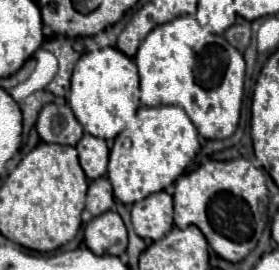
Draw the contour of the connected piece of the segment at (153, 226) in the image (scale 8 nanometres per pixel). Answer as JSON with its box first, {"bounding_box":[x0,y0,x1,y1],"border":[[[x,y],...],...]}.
{"bounding_box":[131,192,173,242],"border":[[[157,192],[133,204],[131,222],[139,238],[155,242],[173,230],[173,198],[167,192]]]}

